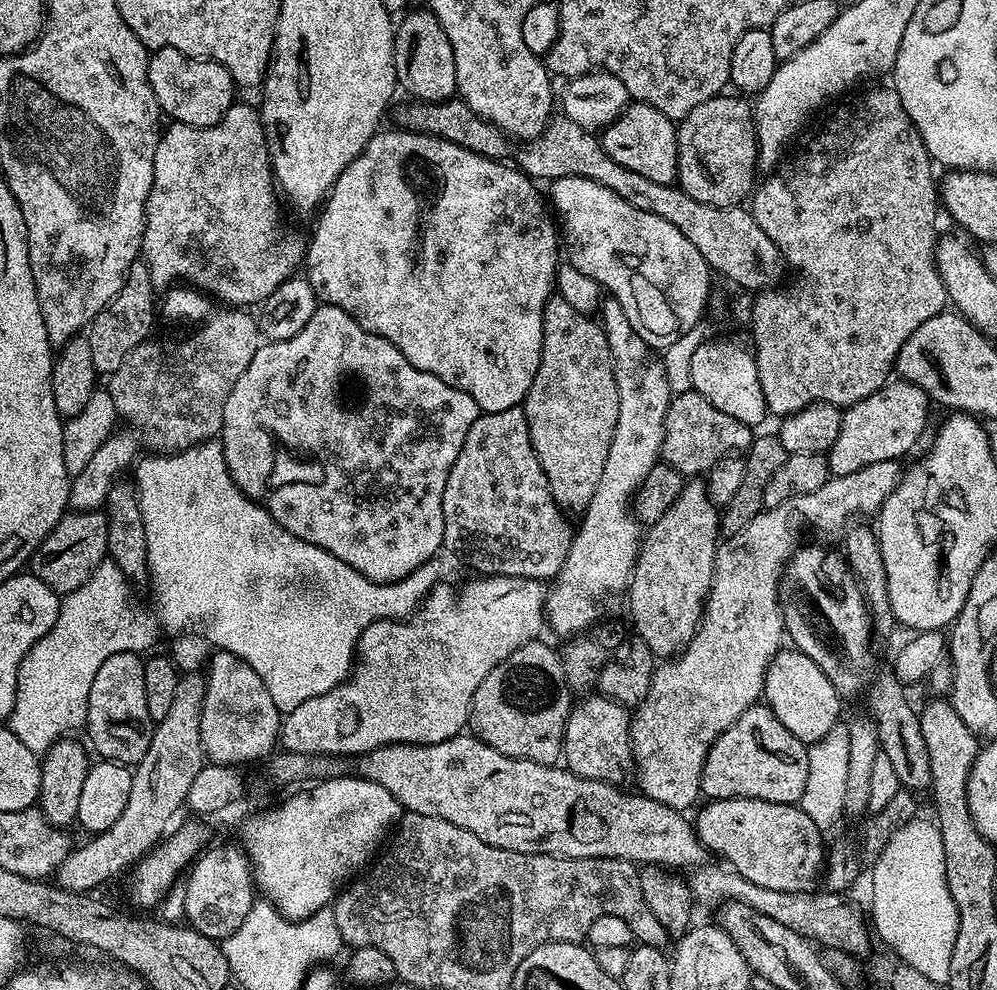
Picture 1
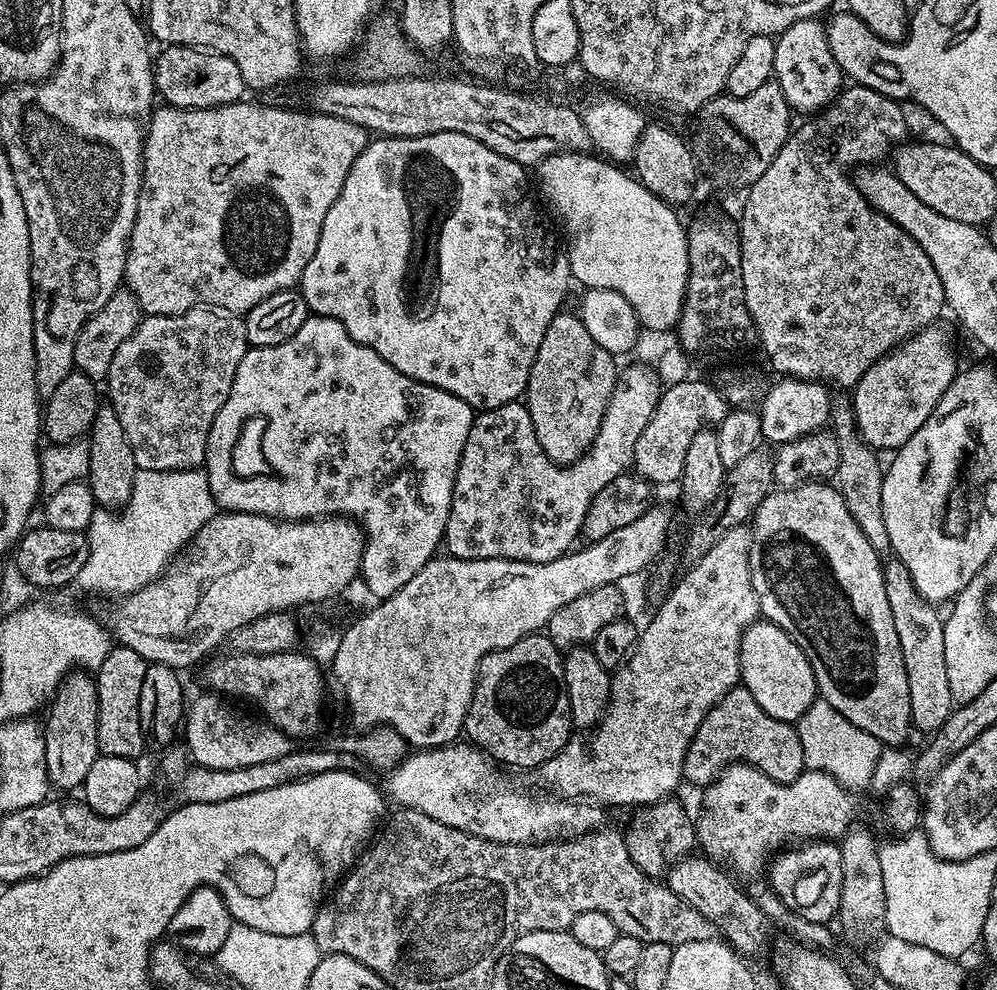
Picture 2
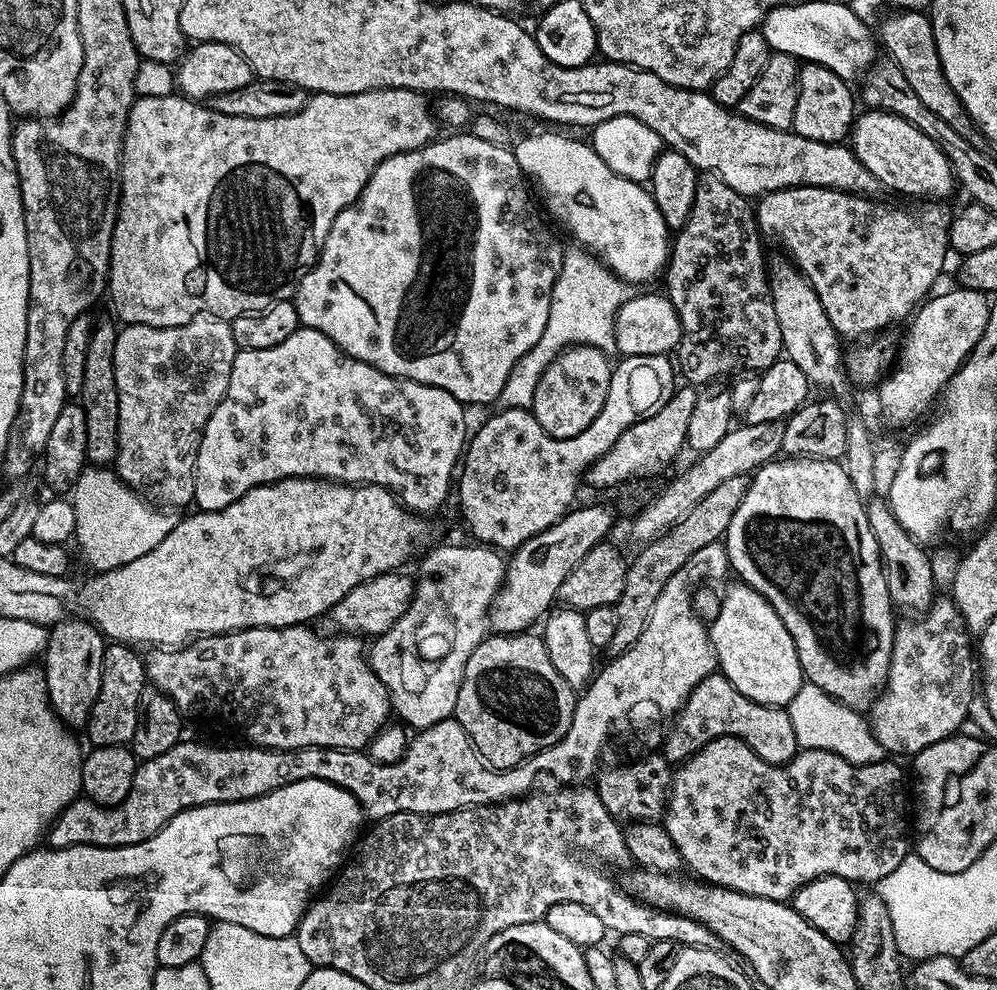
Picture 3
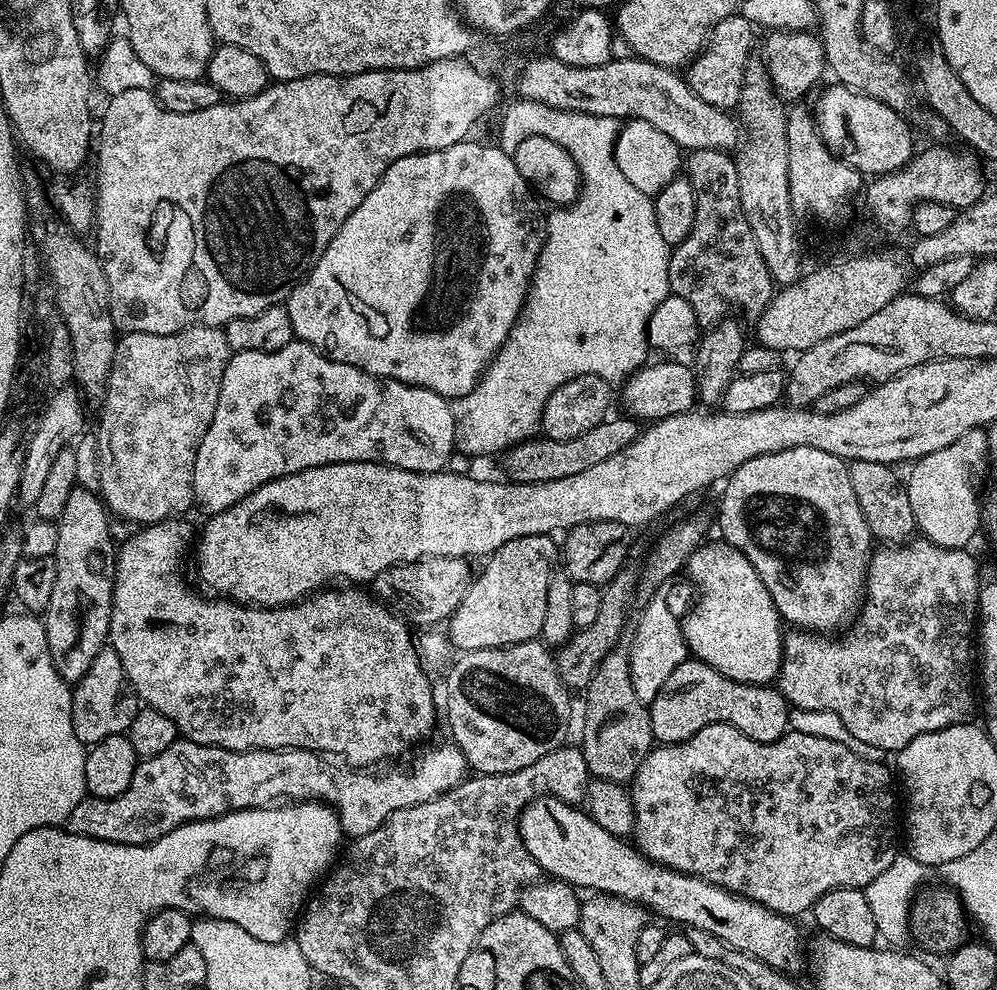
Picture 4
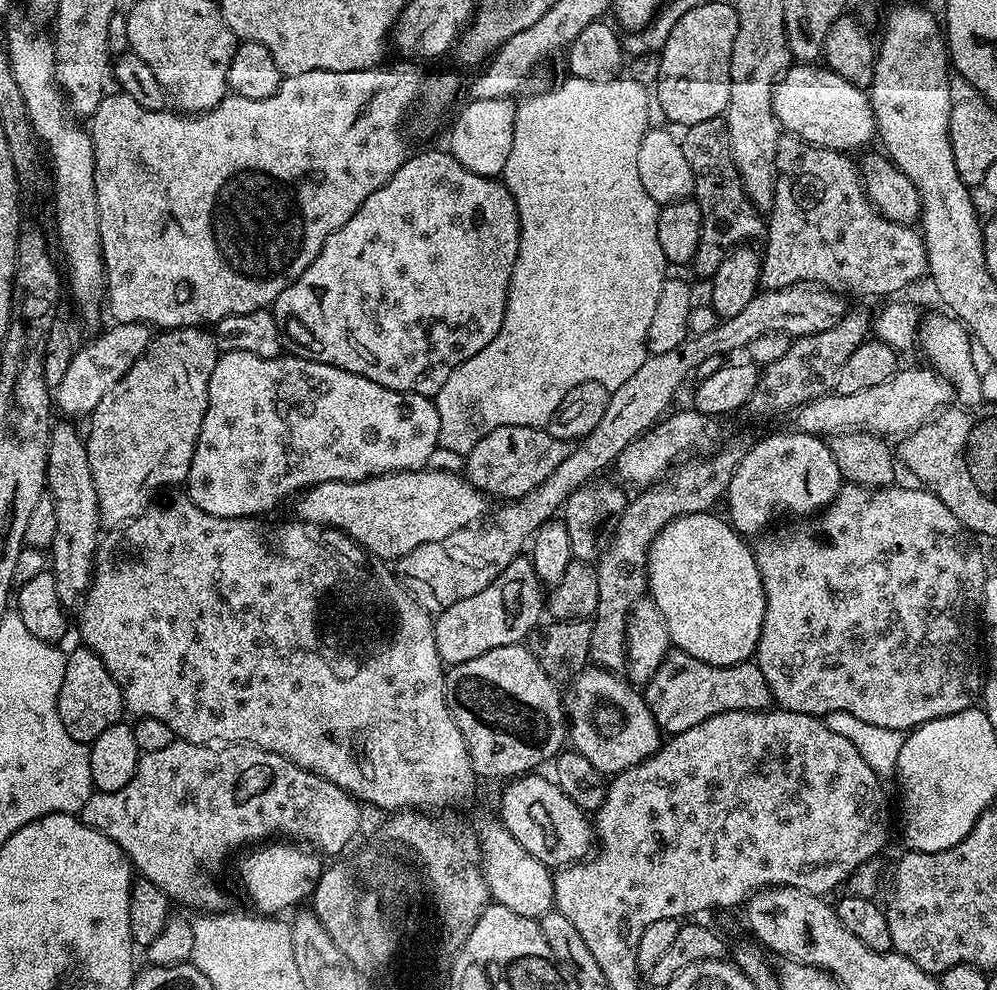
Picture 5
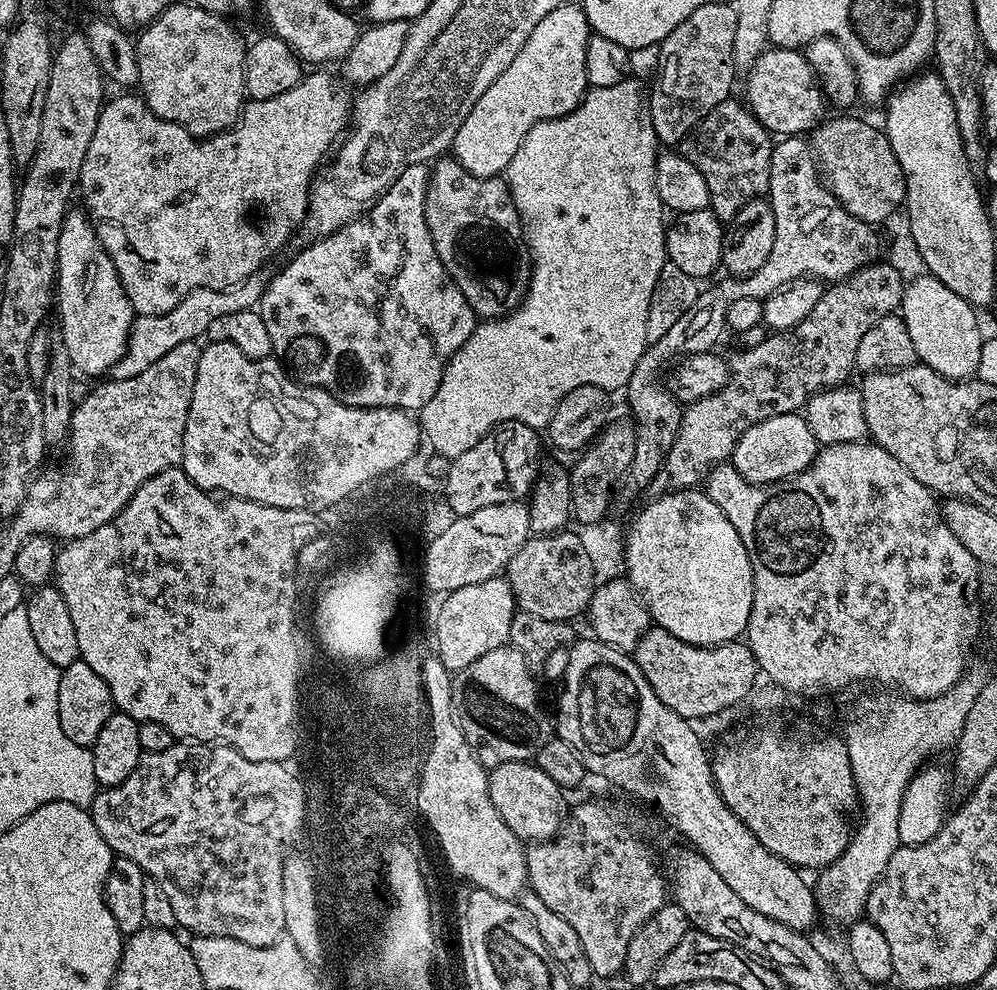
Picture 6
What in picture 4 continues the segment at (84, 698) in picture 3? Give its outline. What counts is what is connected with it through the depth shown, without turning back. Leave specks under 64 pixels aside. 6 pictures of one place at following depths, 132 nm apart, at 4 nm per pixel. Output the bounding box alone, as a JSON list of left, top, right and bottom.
[42,486,118,682]

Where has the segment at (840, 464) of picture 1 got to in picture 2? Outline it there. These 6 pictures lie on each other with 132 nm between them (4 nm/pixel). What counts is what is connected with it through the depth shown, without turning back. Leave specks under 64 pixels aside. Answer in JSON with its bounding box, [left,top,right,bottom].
[851,326,956,450]

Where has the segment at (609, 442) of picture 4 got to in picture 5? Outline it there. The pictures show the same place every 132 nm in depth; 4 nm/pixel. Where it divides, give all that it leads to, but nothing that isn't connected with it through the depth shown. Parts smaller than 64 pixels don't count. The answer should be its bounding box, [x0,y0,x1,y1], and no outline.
[463,426,573,502]

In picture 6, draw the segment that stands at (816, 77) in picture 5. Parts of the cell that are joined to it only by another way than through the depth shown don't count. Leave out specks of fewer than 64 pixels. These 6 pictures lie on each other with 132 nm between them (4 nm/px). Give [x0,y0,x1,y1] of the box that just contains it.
[746,46,825,138]

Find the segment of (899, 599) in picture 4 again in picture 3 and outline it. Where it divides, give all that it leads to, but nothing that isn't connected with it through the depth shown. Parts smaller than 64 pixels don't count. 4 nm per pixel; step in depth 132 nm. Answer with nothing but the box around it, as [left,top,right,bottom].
[870,598,978,757]

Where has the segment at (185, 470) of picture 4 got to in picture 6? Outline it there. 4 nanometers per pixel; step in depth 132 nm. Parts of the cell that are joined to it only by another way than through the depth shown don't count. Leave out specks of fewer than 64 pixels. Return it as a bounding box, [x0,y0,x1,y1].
[10,340,201,542]

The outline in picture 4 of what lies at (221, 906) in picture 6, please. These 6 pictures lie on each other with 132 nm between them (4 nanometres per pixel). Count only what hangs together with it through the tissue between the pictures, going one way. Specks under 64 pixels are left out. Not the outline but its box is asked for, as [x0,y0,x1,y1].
[66,738,470,844]

